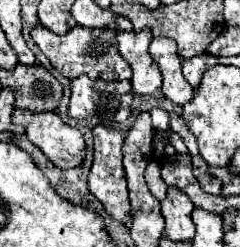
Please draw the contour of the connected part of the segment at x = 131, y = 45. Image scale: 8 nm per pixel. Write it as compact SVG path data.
M149 29L143 31L129 31L129 33L117 33L119 53L133 69L133 91L139 95L151 95L161 87L161 71L157 69L157 63L149 55L149 43L153 35Z

